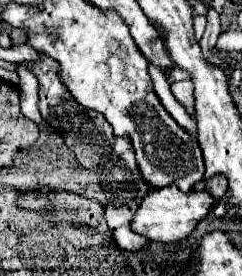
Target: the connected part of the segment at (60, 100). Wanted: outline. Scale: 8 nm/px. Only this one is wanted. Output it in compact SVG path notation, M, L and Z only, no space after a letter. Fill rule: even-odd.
M39 54L39 60L31 62L29 68L37 80L39 80L39 112L43 116L45 122L49 122L49 126L53 126L55 130L59 130L65 138L65 144L69 146L69 150L75 152L77 162L99 174L101 184L103 184L103 192L109 200L107 208L105 208L105 220L109 226L109 232L113 234L113 238L117 240L117 244L123 250L143 250L147 246L147 238L135 234L129 230L129 220L133 216L133 212L137 210L137 206L141 204L143 196L151 190L147 186L147 182L141 178L131 144L125 138L117 138L113 136L113 128L107 124L107 120L99 114L99 112L89 112L83 106L79 106L75 102L75 98L69 94L69 90L63 86L63 82L59 80L59 64L55 60L51 60L49 56Z

